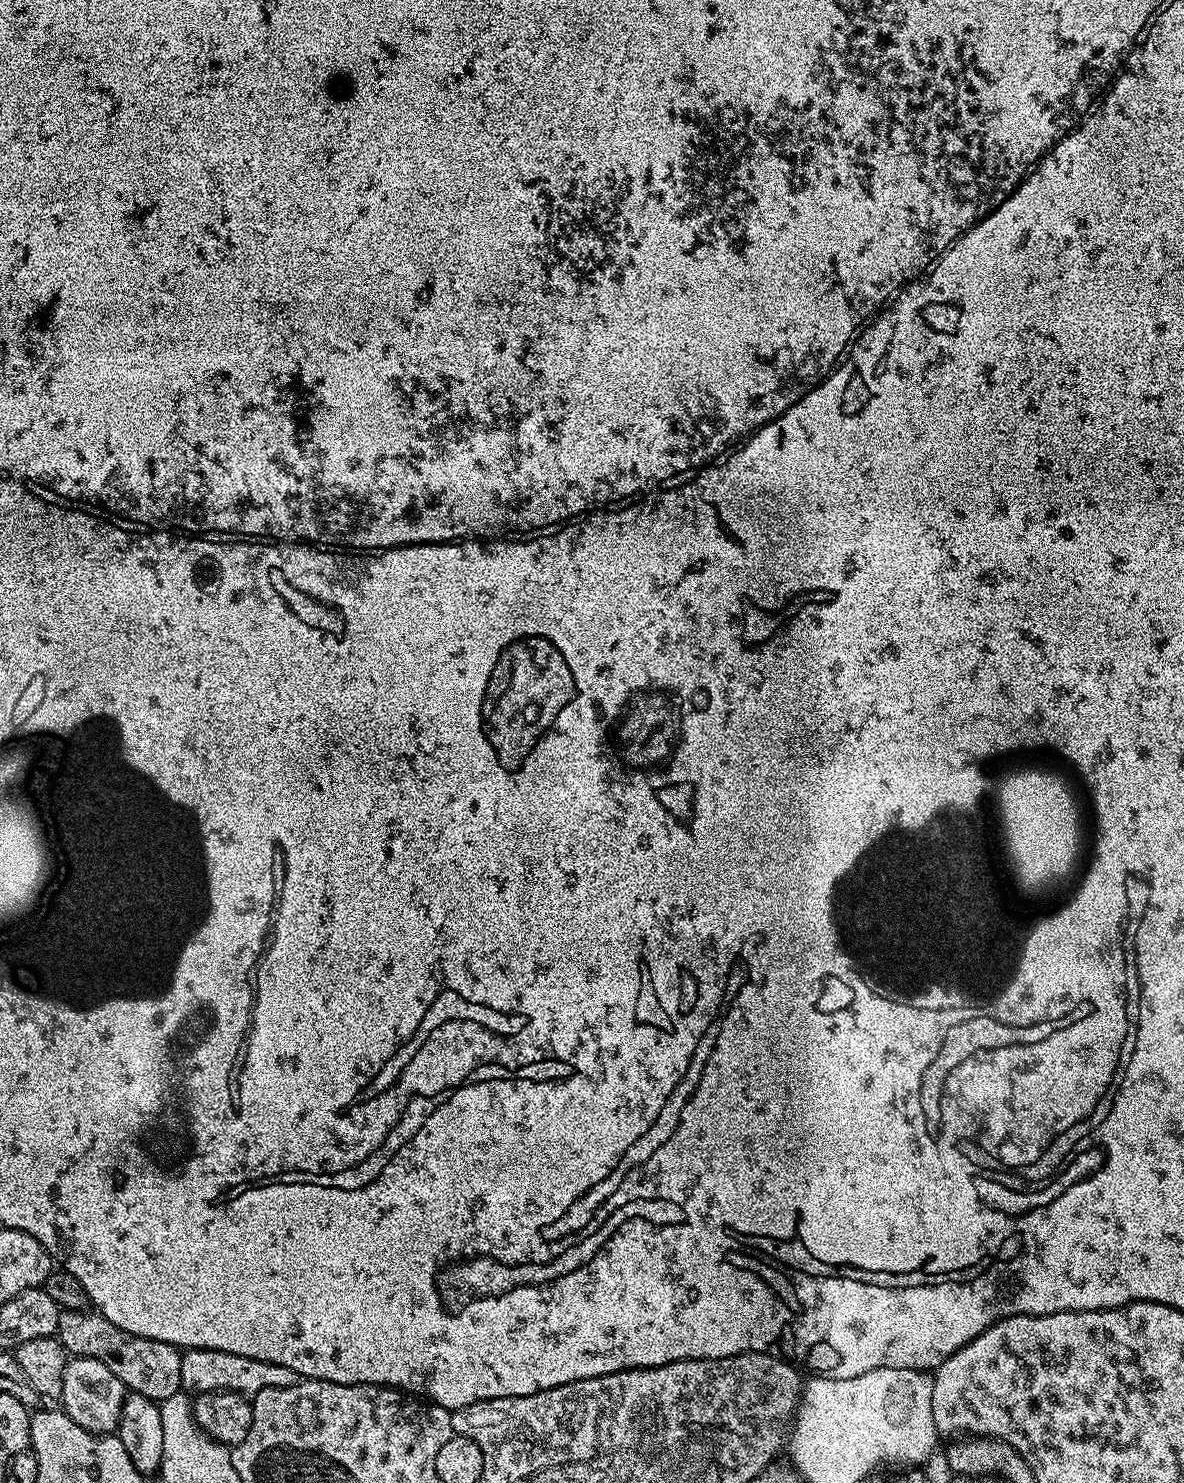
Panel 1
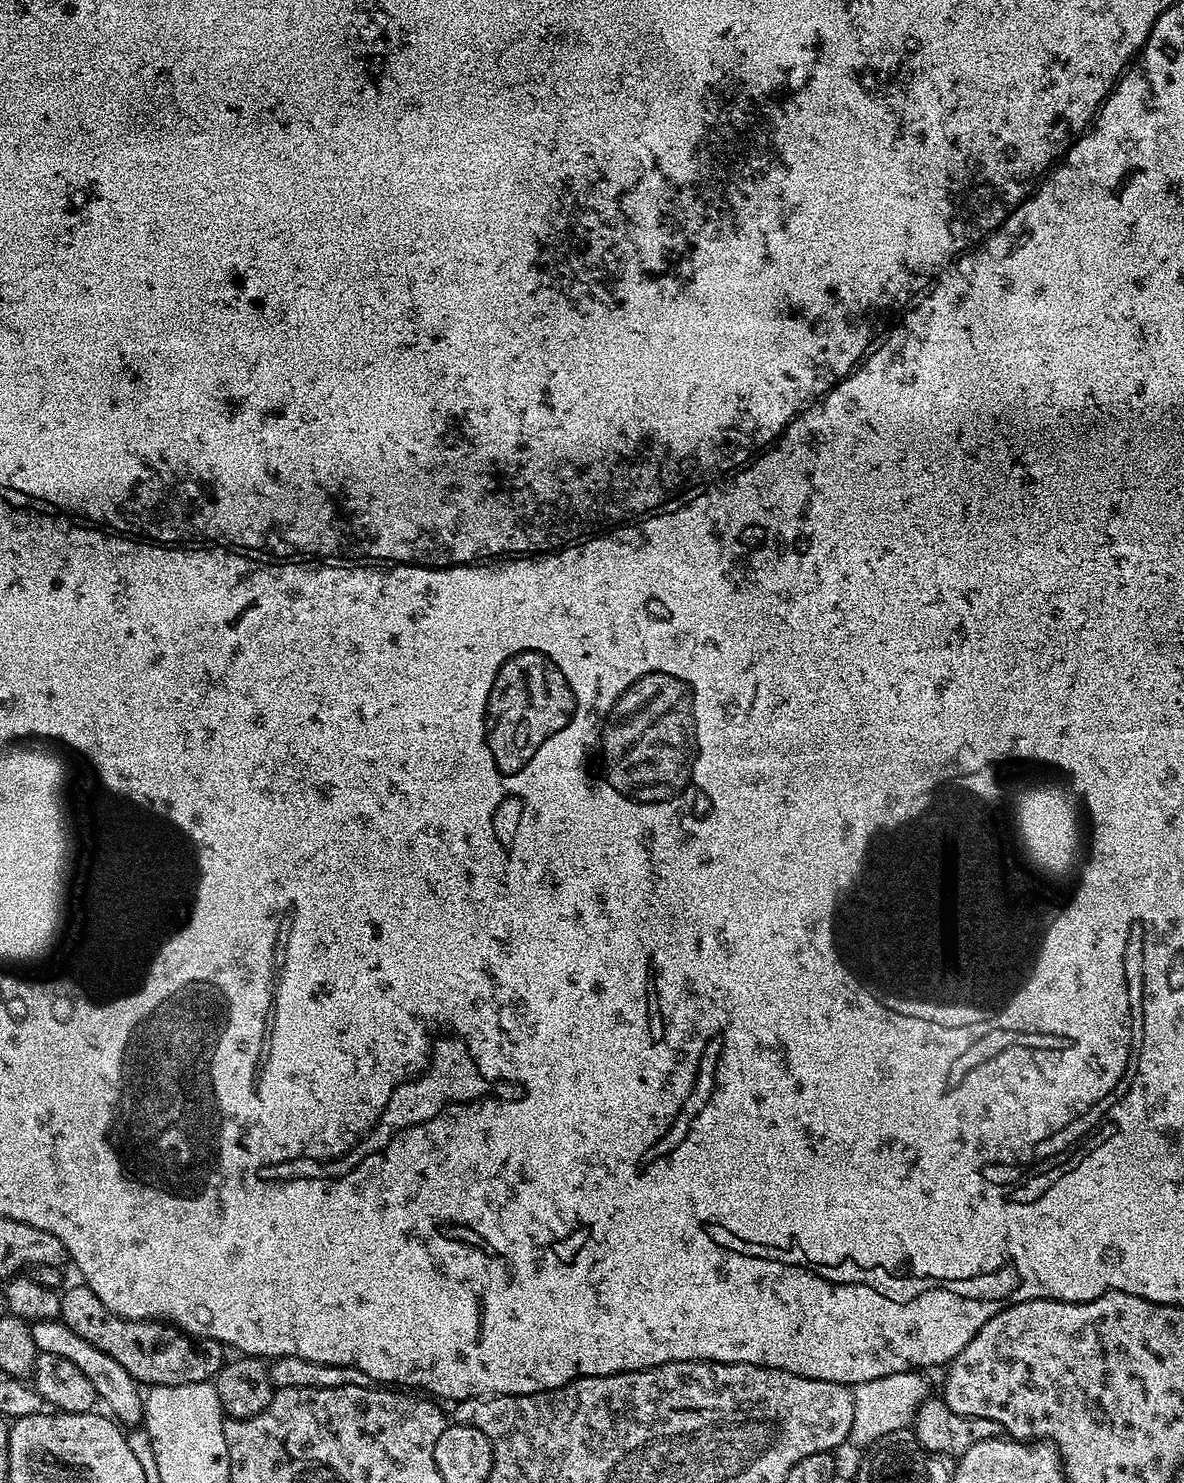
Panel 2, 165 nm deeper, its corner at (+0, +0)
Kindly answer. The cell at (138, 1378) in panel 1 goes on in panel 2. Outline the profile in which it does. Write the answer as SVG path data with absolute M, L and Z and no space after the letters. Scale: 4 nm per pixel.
M77 1282L73 1288L65 1287L60 1297L60 1320L78 1338L86 1338L90 1346L98 1346L102 1354L110 1354L126 1374L130 1374L141 1386L186 1386L194 1382L209 1382L226 1363L225 1349L217 1340L201 1339L199 1343L191 1335L165 1326L159 1320L127 1320L112 1312L90 1290L87 1284Z

